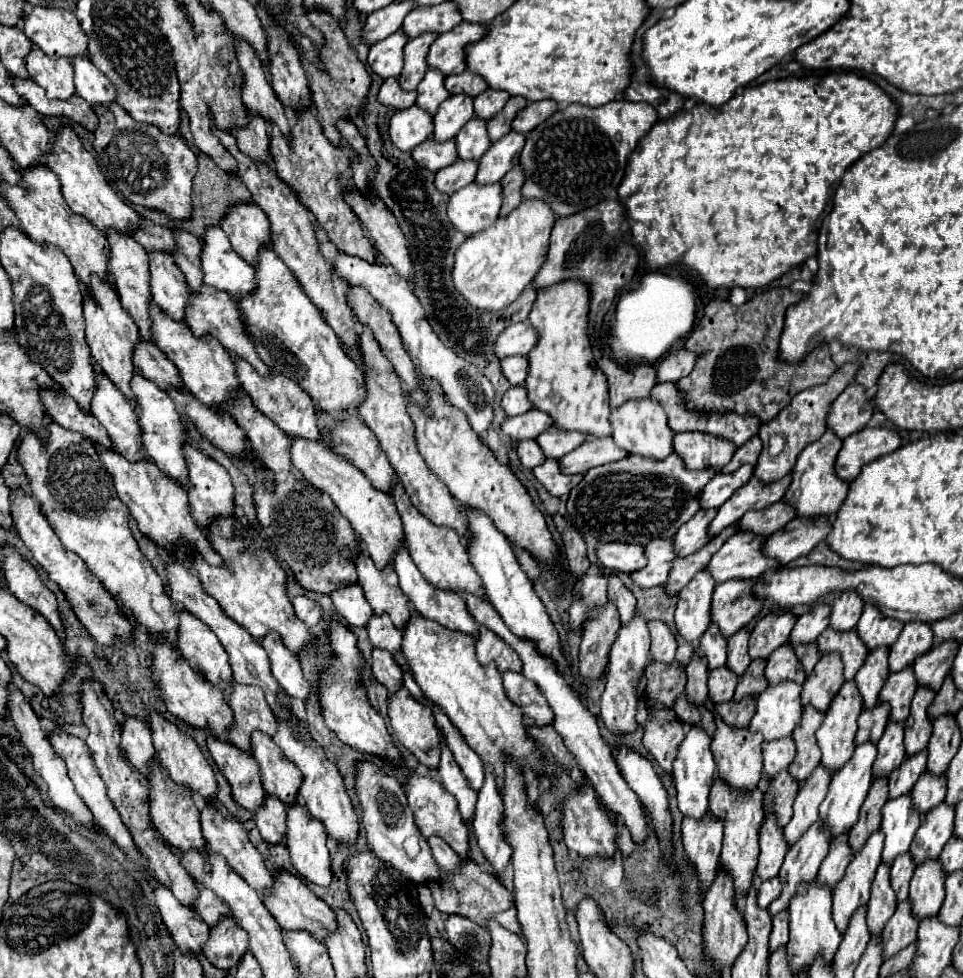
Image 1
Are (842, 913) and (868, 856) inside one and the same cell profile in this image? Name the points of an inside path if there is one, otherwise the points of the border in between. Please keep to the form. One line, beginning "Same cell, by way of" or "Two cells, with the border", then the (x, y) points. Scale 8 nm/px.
Same cell, by way of (851, 902), (864, 863)

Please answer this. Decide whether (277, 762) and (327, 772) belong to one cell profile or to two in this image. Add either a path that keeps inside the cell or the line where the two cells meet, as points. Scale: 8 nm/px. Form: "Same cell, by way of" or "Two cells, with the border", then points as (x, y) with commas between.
Two cells, with the border (273, 737), (274, 742), (280, 746), (284, 754), (303, 774), (303, 782), (299, 791), (301, 801)

